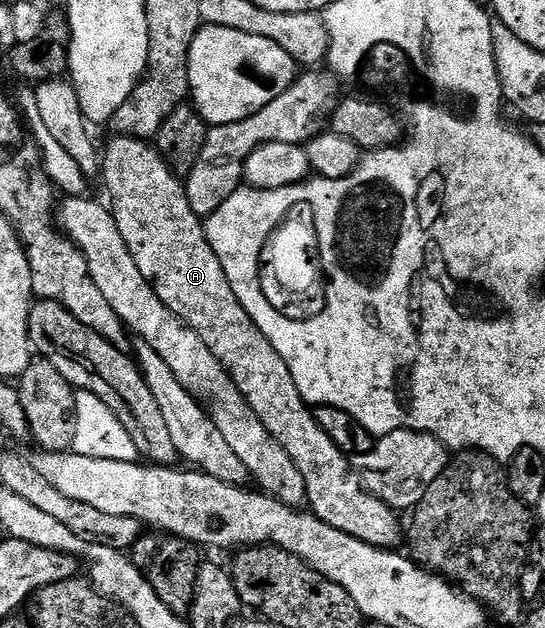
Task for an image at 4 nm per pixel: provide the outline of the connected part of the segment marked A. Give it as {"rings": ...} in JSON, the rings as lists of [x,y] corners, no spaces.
{"rings":[[[115,136],[112,137],[112,139],[112,142],[107,146],[107,150],[105,146],[105,153],[101,158],[101,179],[103,178],[104,184],[107,185],[107,194],[111,197],[109,209],[115,216],[115,223],[121,232],[121,240],[125,240],[125,244],[129,248],[129,252],[137,264],[137,268],[141,268],[141,276],[145,276],[145,280],[148,284],[155,289],[155,295],[160,298],[161,301],[163,301],[166,306],[186,324],[186,326],[193,328],[193,332],[197,332],[197,336],[201,336],[201,340],[205,340],[205,344],[209,344],[213,356],[217,356],[217,360],[221,360],[221,364],[227,370],[227,375],[237,384],[241,396],[245,396],[249,408],[253,408],[253,412],[257,412],[257,420],[261,420],[261,424],[265,424],[265,428],[269,428],[269,436],[273,436],[273,440],[277,440],[277,444],[281,444],[281,448],[285,448],[285,452],[289,452],[289,460],[293,460],[293,464],[297,464],[297,472],[301,472],[301,480],[305,480],[305,492],[307,493],[306,505],[309,507],[310,513],[316,514],[325,524],[329,524],[333,528],[337,528],[341,532],[345,532],[349,536],[353,536],[365,544],[376,546],[378,550],[398,547],[398,542],[402,543],[405,538],[404,527],[402,525],[399,527],[400,515],[392,510],[390,506],[386,506],[380,498],[373,496],[369,491],[364,490],[358,478],[349,473],[348,459],[341,452],[341,448],[337,448],[337,444],[333,444],[333,440],[329,440],[329,436],[325,436],[325,432],[317,424],[314,413],[309,409],[306,400],[301,396],[301,392],[297,392],[297,384],[293,380],[293,376],[289,372],[285,360],[281,360],[277,348],[273,348],[273,344],[269,344],[269,340],[265,340],[261,328],[257,328],[257,324],[253,324],[249,312],[245,312],[245,308],[237,300],[233,288],[230,283],[227,282],[225,268],[221,268],[221,260],[213,252],[213,248],[209,244],[204,219],[196,215],[193,208],[190,207],[184,179],[168,166],[166,160],[159,155],[158,149],[156,149],[150,141],[142,138],[129,138],[126,136]]]}

